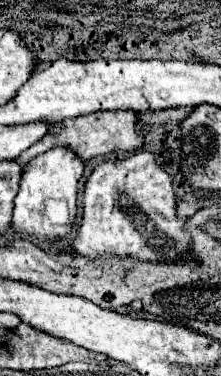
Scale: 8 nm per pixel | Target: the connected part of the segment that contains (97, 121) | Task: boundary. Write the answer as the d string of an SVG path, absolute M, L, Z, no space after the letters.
M98 111L98 113L90 113L90 115L82 115L82 117L74 117L70 121L60 121L58 125L50 125L48 133L36 141L30 149L26 149L24 153L20 153L20 157L16 157L18 165L22 167L22 171L26 169L26 165L46 153L48 149L54 149L54 147L66 147L70 151L76 153L78 159L82 161L90 161L94 157L102 157L102 155L108 155L108 153L120 153L120 151L136 151L142 147L142 133L136 131L136 121L138 121L138 115L134 111Z

